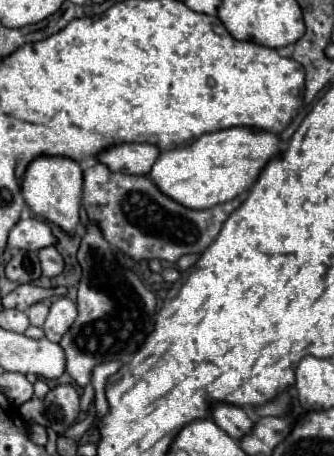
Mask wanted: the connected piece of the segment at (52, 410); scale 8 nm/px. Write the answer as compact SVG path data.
M58 385L44 399L34 397L24 403L20 407L20 413L26 415L26 419L28 413L32 413L36 423L46 425L60 435L64 429L74 425L80 413L80 397L72 385Z

